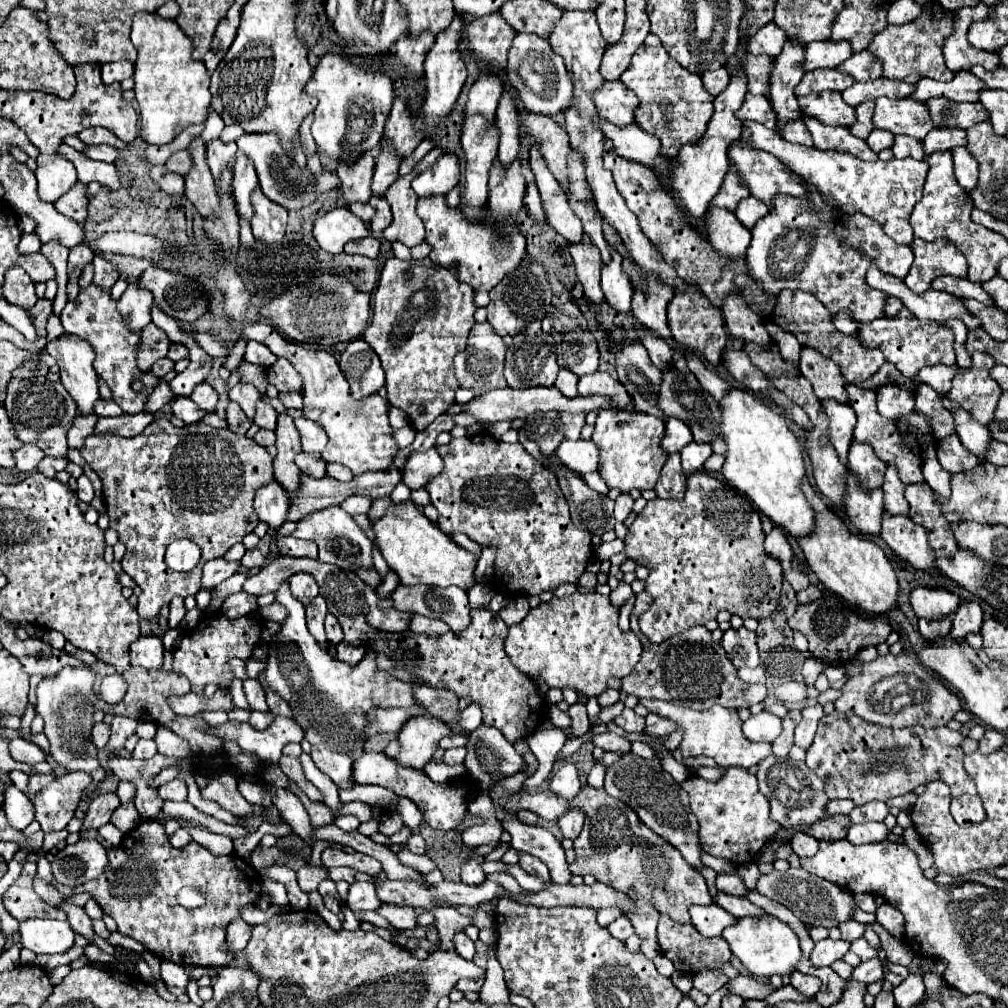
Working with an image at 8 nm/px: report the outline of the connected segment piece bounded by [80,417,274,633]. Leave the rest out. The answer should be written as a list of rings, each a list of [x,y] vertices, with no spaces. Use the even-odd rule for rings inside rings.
[[[166,417],[156,419],[136,437],[120,437],[112,433],[92,433],[86,437],[80,455],[102,479],[104,505],[110,517],[110,527],[118,531],[120,543],[126,545],[122,557],[122,569],[142,589],[138,597],[138,613],[142,633],[152,633],[148,619],[160,615],[160,607],[168,605],[174,595],[196,595],[200,591],[202,565],[210,559],[222,557],[234,543],[240,543],[244,535],[252,533],[258,525],[258,515],[252,507],[254,493],[260,485],[272,481],[272,457],[264,447],[246,435],[236,435],[230,429],[214,429],[204,423],[186,427],[174,427]],[[174,539],[190,539],[202,547],[200,563],[188,571],[178,573],[164,563],[164,551]]]

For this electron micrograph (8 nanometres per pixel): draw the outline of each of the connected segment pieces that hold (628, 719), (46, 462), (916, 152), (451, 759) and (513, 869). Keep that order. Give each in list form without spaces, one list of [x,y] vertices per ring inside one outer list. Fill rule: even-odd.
[[[624,709],[622,715],[614,719],[614,723],[620,725],[628,733],[642,733],[644,731],[644,725],[646,725],[644,717],[638,717],[632,709]]]
[[[44,457],[38,465],[38,471],[44,473],[46,477],[54,477],[58,471],[66,469],[66,465],[68,465],[68,459],[64,457]]]
[[[896,137],[892,151],[894,151],[894,157],[898,157],[898,159],[906,159],[906,157],[920,159],[920,161],[924,159],[922,143],[912,137]]]
[[[454,747],[444,753],[444,763],[448,763],[448,765],[464,763],[464,757],[466,757],[466,747]]]
[[[506,865],[508,867],[508,873],[520,883],[520,887],[524,887],[526,891],[542,891],[550,885],[550,881],[544,881],[540,877],[532,877],[528,873],[524,873],[518,865]]]

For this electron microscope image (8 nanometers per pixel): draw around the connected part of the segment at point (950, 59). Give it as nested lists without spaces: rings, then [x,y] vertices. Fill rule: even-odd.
[[[986,3],[976,5],[976,9],[960,9],[960,13],[954,15],[954,33],[944,43],[944,57],[950,71],[970,71],[972,65],[982,65],[986,71],[994,71],[1000,67],[1000,57],[996,53],[980,53],[980,49],[972,49],[966,39],[968,25],[972,21],[984,21],[988,15],[990,5]]]

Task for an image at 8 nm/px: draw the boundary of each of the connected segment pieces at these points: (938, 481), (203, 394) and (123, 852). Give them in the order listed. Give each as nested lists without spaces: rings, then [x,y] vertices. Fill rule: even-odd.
[[[930,449],[930,451],[928,451],[928,457],[923,460],[922,473],[925,483],[932,487],[942,499],[948,499],[948,497],[950,497],[951,474],[938,463],[934,449]]]
[[[200,383],[200,385],[196,385],[196,389],[192,391],[192,395],[190,395],[190,399],[194,401],[194,403],[198,403],[200,405],[200,409],[204,409],[204,411],[214,411],[214,407],[216,407],[216,403],[218,403],[218,393],[214,391],[214,387],[210,385],[210,383]]]
[[[142,821],[136,827],[136,839],[134,839],[134,829],[132,829],[130,833],[124,835],[118,847],[108,849],[108,867],[104,869],[104,873],[98,879],[92,879],[76,887],[74,891],[92,893],[92,897],[102,907],[102,911],[114,917],[114,921],[118,923],[118,933],[136,939],[160,959],[180,963],[182,967],[198,967],[198,965],[200,967],[228,967],[234,959],[234,953],[230,953],[226,945],[226,927],[234,919],[240,917],[242,907],[256,905],[258,897],[262,895],[262,877],[250,865],[250,861],[238,857],[236,853],[218,857],[218,855],[212,855],[206,847],[198,845],[196,841],[190,841],[188,845],[176,849],[168,843],[162,823]],[[182,887],[202,889],[208,897],[208,903],[200,909],[184,909],[182,905],[178,905],[178,899],[176,899]]]

